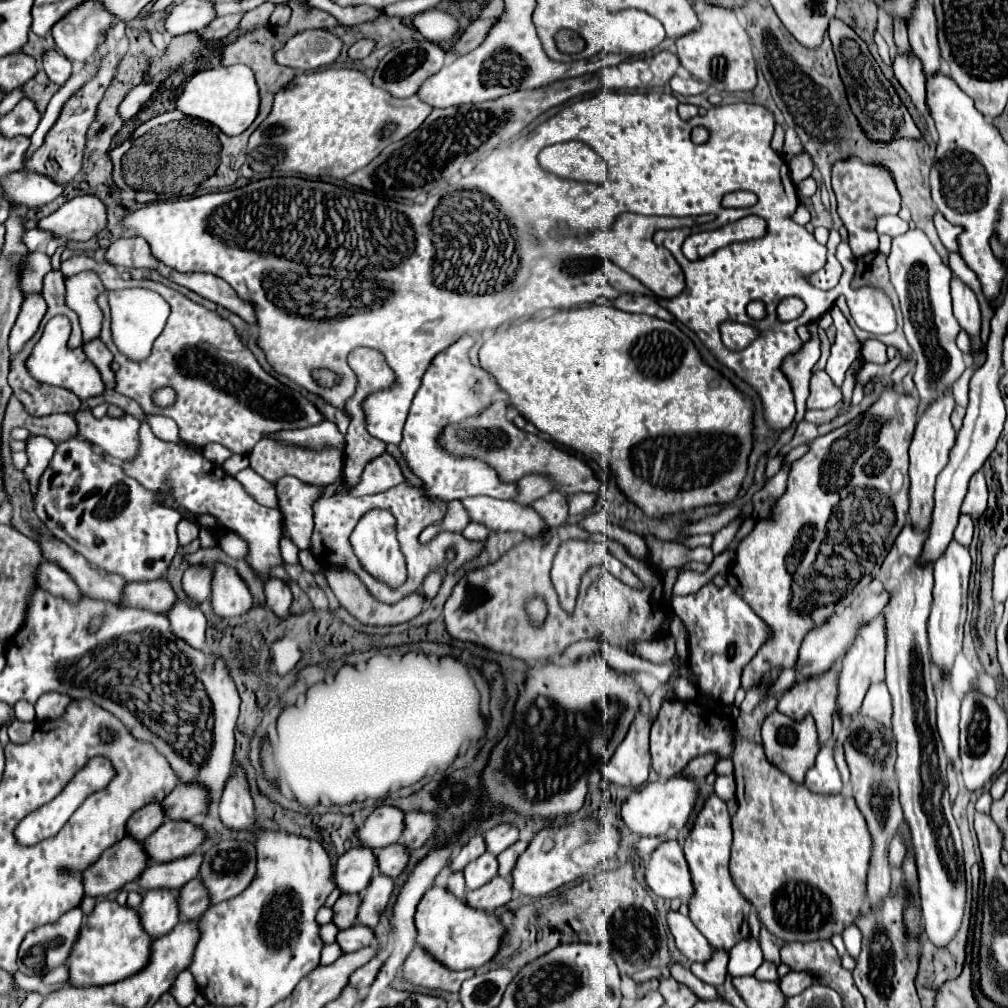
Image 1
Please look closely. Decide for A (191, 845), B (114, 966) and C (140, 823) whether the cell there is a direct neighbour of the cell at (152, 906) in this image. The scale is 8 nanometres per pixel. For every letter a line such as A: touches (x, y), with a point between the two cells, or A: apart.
A: apart
B: touches (142, 925)
C: apart

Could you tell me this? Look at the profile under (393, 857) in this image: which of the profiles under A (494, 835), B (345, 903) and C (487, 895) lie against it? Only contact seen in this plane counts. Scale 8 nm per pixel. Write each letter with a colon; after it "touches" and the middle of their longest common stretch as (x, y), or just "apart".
A: apart
B: apart
C: apart

